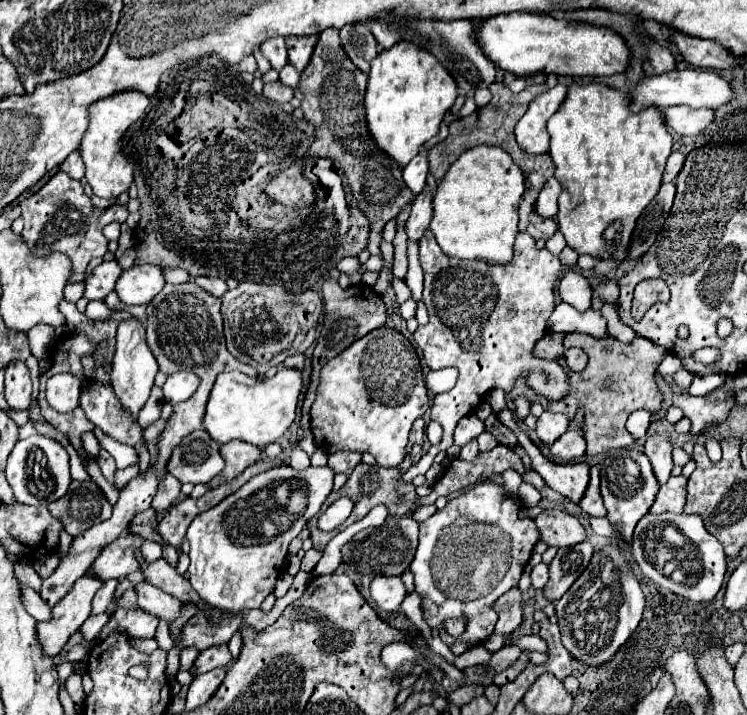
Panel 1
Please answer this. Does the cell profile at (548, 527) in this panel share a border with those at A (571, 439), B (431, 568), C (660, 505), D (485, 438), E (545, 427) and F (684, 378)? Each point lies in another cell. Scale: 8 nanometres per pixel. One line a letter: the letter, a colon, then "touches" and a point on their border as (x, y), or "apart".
A: apart
B: touches (536, 528)
C: apart
D: apart
E: apart
F: apart

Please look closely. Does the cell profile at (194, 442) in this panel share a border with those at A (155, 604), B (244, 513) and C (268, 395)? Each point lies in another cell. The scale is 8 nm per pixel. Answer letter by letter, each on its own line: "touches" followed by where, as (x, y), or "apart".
A: apart
B: apart
C: touches (212, 436)

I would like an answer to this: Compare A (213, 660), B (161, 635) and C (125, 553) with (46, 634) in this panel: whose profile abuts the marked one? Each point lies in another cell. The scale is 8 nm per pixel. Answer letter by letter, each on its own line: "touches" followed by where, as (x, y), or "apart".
A: apart
B: apart
C: touches (95, 575)

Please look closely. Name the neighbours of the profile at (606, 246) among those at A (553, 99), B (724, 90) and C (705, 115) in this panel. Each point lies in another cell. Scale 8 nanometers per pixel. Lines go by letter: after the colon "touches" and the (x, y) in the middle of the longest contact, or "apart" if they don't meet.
A: touches (550, 117)
B: touches (641, 108)
C: touches (666, 121)

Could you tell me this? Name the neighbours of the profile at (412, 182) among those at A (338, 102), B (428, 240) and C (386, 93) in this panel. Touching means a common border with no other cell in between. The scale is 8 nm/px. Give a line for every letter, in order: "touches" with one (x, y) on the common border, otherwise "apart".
A: touches (406, 183)
B: apart
C: touches (411, 158)

